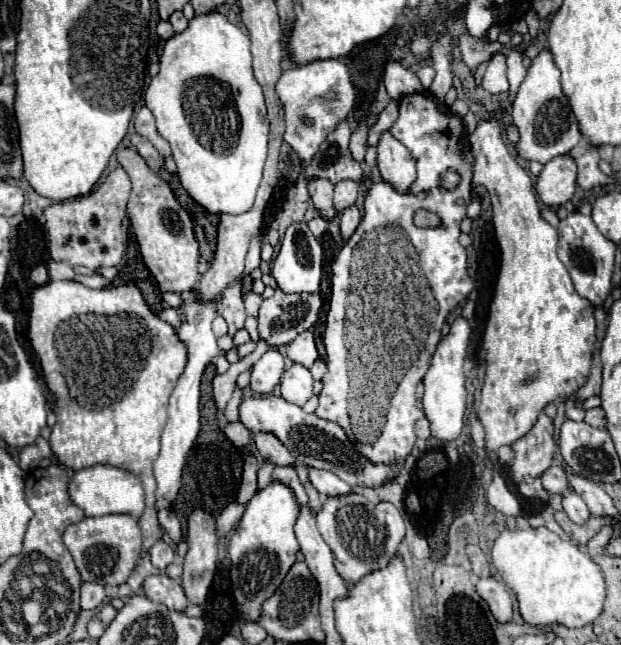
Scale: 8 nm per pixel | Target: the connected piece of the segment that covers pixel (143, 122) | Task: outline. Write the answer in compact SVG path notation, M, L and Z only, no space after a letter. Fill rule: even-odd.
M141 107L139 113L137 113L137 117L135 117L135 131L137 131L139 135L143 135L145 139L149 139L149 141L155 145L155 149L157 149L163 157L171 157L171 147L169 147L169 143L159 135L159 131L157 131L157 127L155 127L155 117L151 115L151 111L149 111L147 107Z

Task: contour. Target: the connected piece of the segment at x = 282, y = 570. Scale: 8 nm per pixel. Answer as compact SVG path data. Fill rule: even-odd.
M271 481L265 489L259 489L255 497L247 503L247 509L229 541L231 557L231 591L249 621L257 621L261 615L261 603L273 595L281 585L287 571L297 561L299 541L295 537L293 525L299 519L299 501L291 487Z

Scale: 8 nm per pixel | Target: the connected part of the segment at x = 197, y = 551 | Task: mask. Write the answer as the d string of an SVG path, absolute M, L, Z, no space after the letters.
M199 509L189 515L187 543L189 551L183 563L181 585L191 603L203 605L217 569L215 519L209 513Z

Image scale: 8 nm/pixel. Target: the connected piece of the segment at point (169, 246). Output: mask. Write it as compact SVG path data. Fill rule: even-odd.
M121 149L117 153L119 165L129 173L133 183L127 213L133 227L133 233L139 243L141 257L149 271L153 273L159 289L173 293L189 293L195 289L199 279L197 263L199 263L199 245L193 233L193 223L189 213L177 203L167 181L159 177L159 173L151 171L145 159L135 149Z

